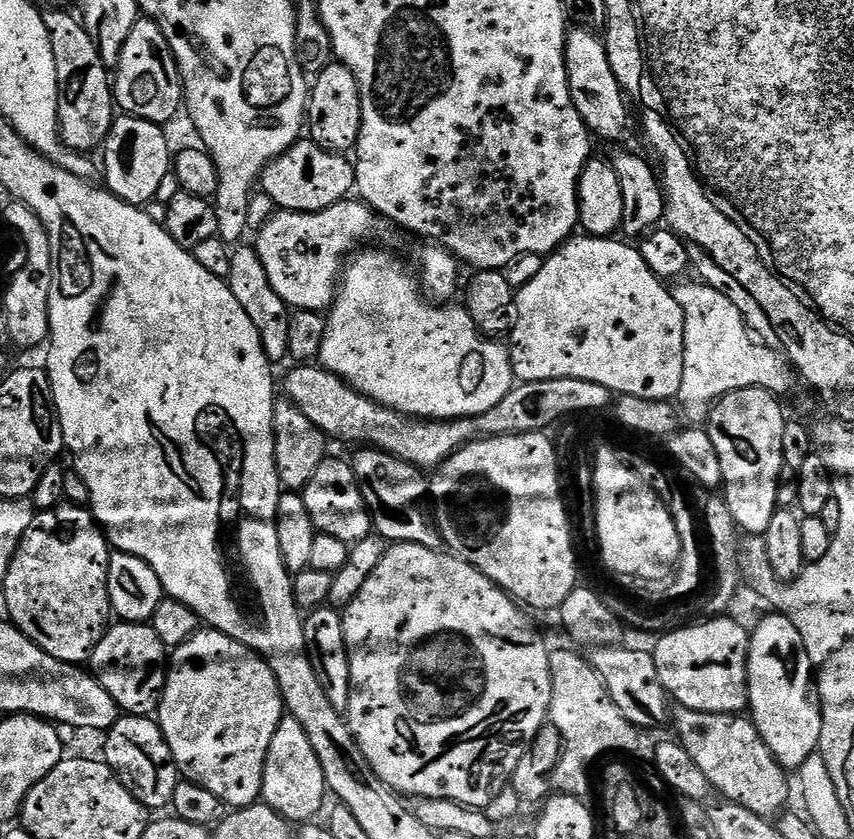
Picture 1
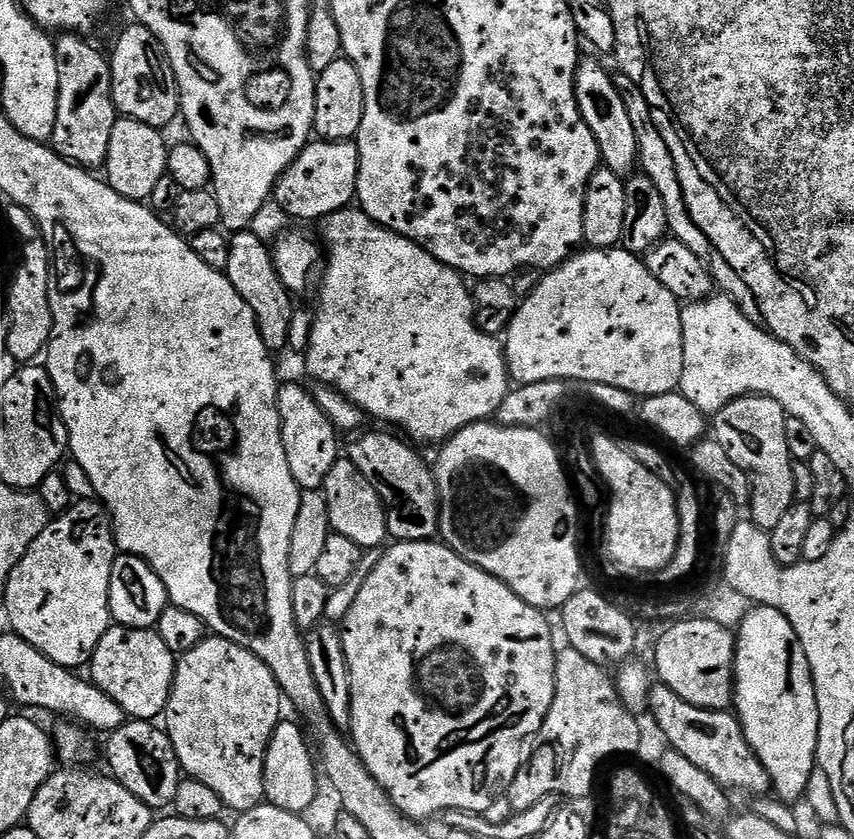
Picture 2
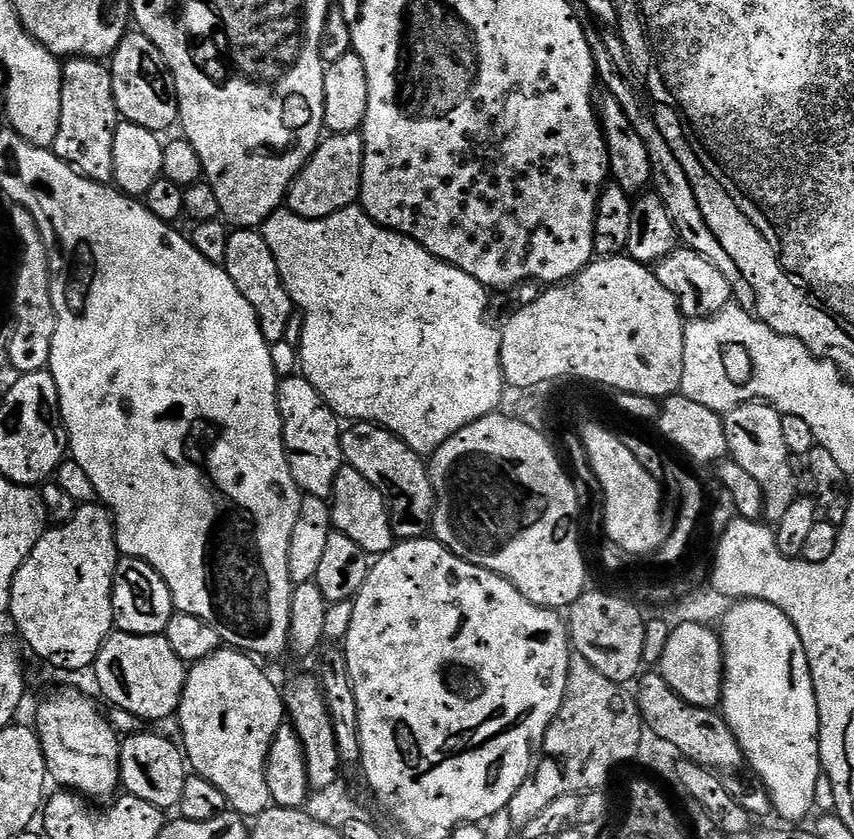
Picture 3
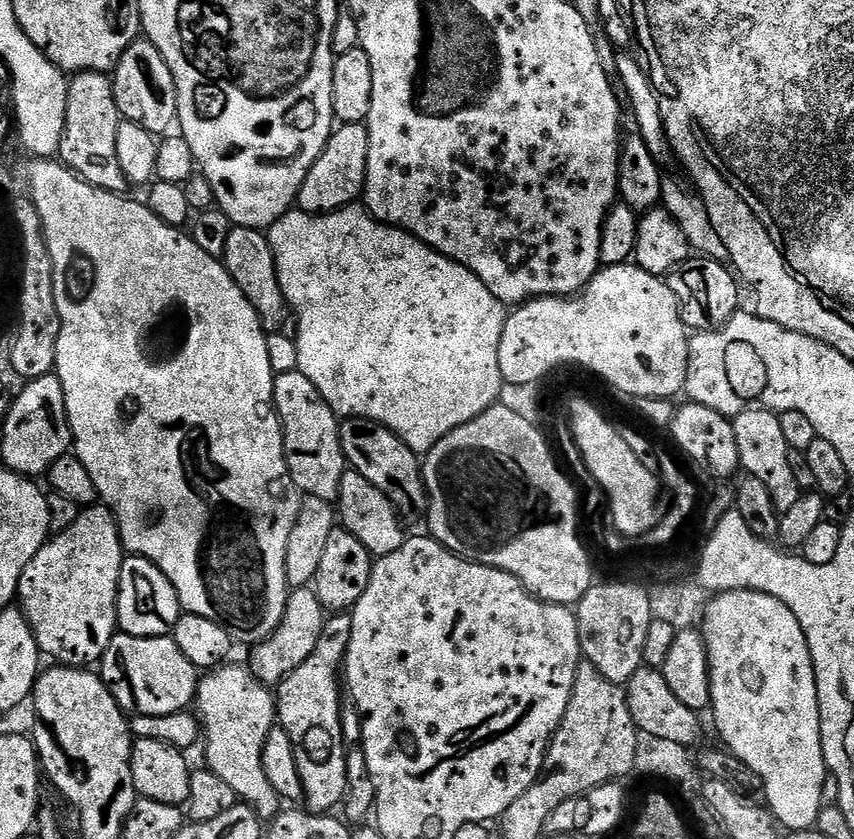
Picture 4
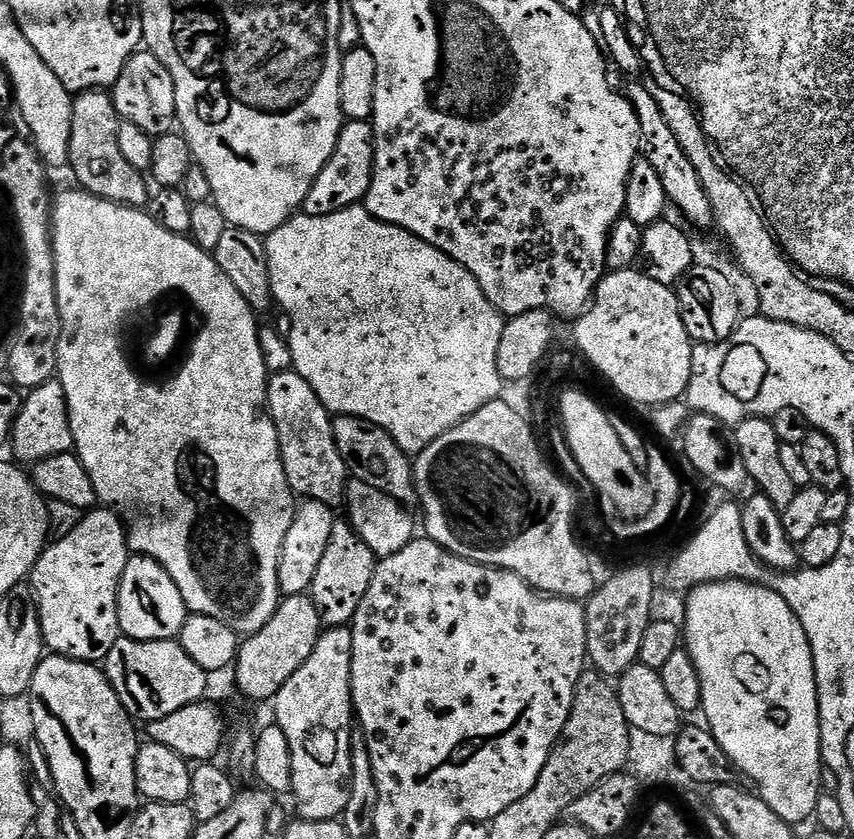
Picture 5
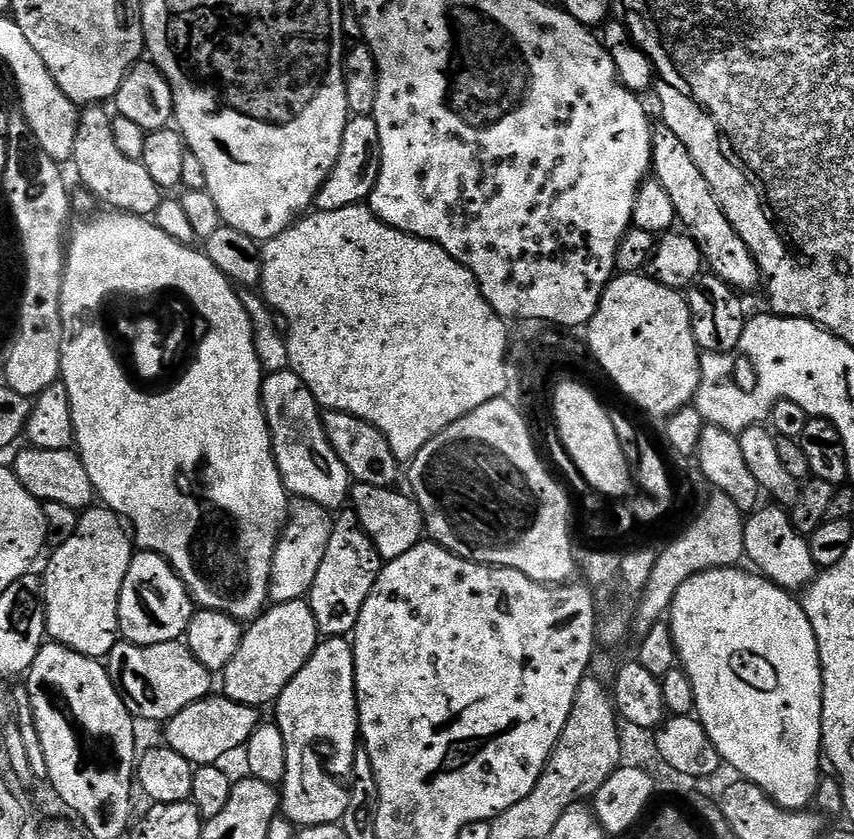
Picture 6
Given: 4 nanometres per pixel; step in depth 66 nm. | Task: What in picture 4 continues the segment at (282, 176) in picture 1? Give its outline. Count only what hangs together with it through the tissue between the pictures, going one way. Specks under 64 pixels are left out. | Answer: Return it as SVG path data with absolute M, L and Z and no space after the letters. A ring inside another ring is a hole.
M367 123L340 124L328 139L318 162L310 166L306 182L296 196L299 211L311 216L325 216L343 208L355 205L364 195L368 155L370 154L370 134Z

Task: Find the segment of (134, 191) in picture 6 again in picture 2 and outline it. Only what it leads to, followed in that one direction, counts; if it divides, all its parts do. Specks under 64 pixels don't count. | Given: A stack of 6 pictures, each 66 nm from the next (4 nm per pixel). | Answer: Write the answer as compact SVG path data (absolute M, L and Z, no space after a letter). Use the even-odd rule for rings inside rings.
M60 34L54 40L58 62L58 114L51 147L64 160L81 168L100 170L107 165L110 138L118 119L112 97L112 65L94 45L80 34Z

